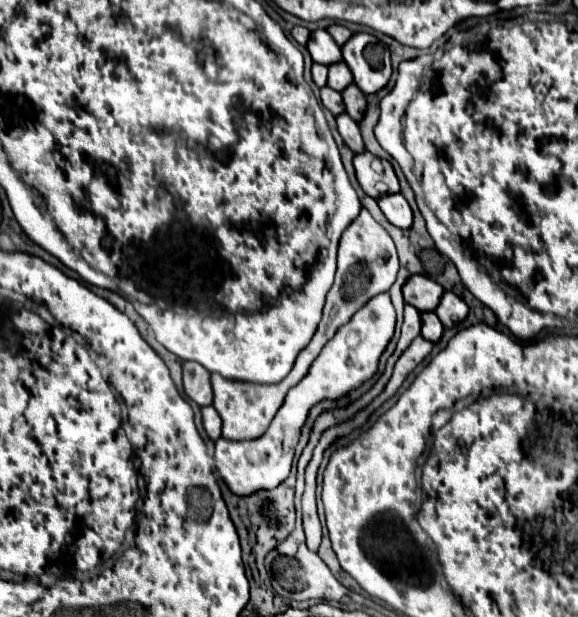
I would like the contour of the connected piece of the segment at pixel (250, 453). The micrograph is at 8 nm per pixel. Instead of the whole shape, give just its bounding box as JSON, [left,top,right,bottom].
[214,293,396,495]

